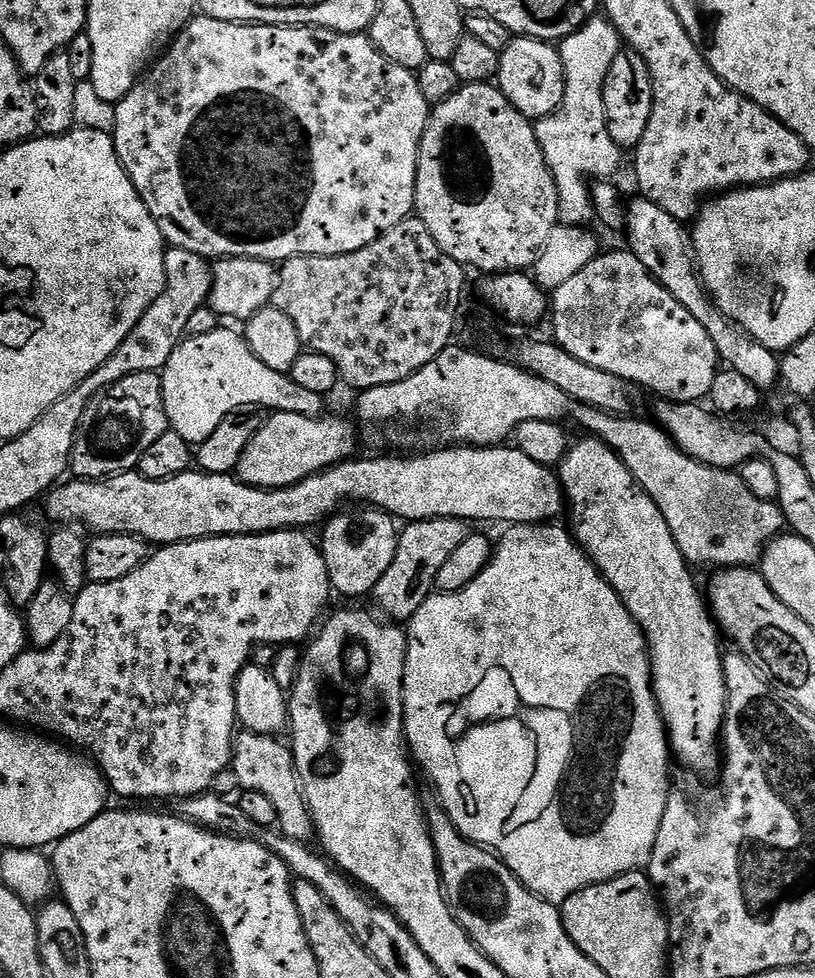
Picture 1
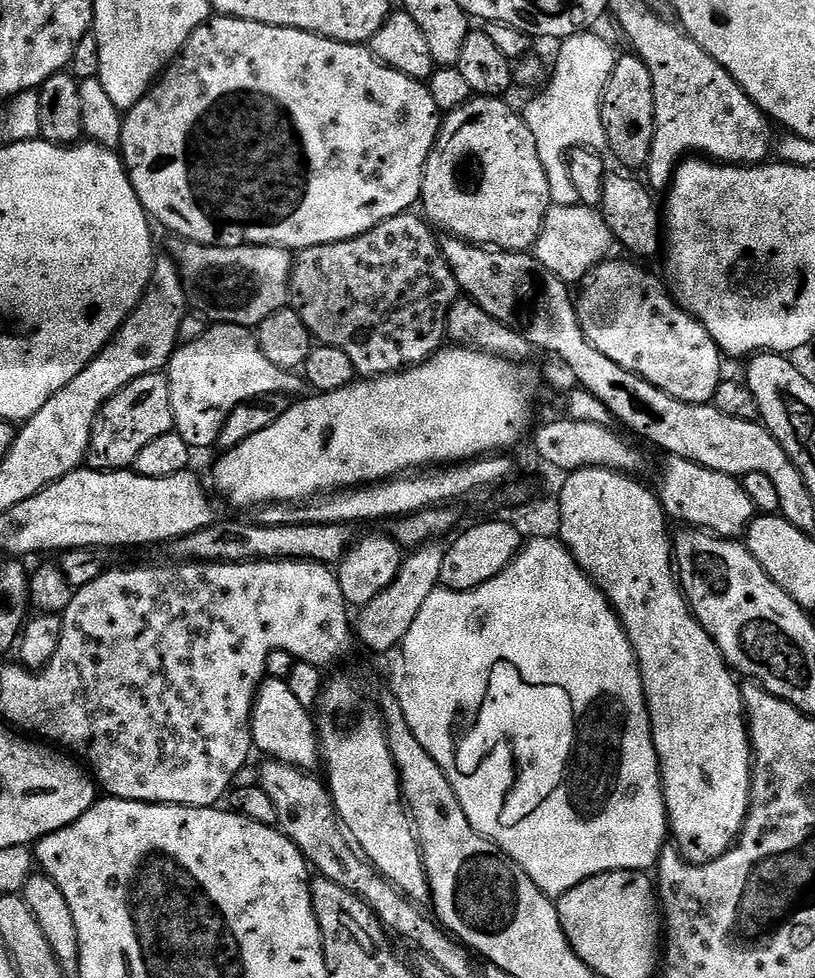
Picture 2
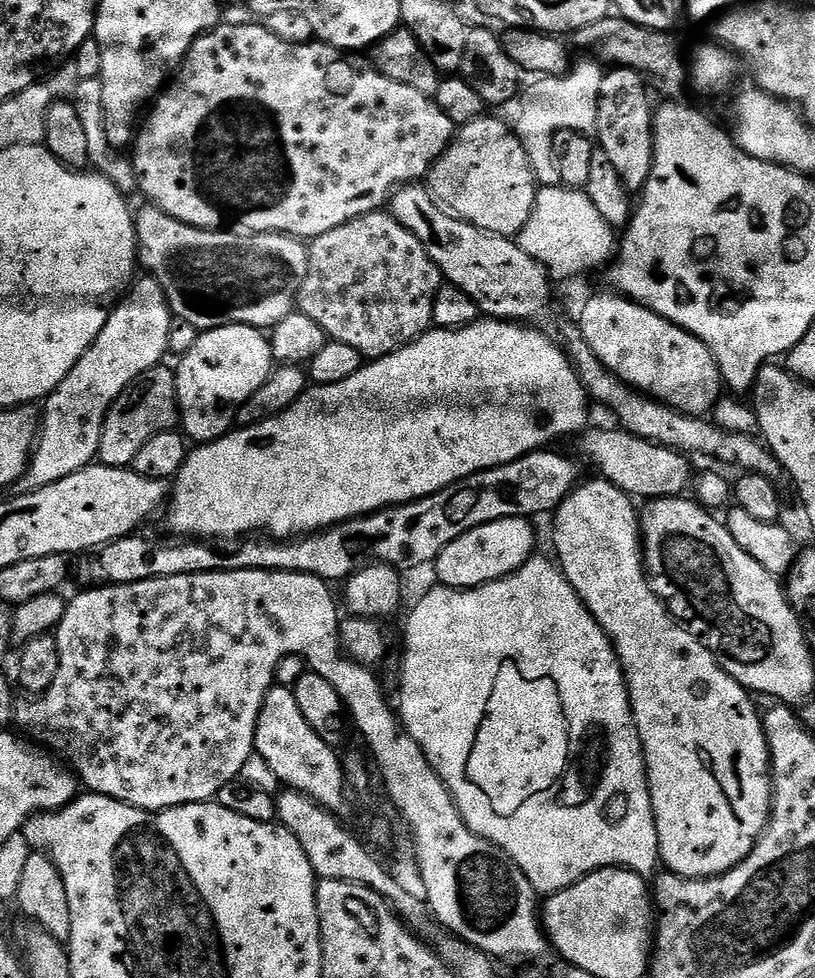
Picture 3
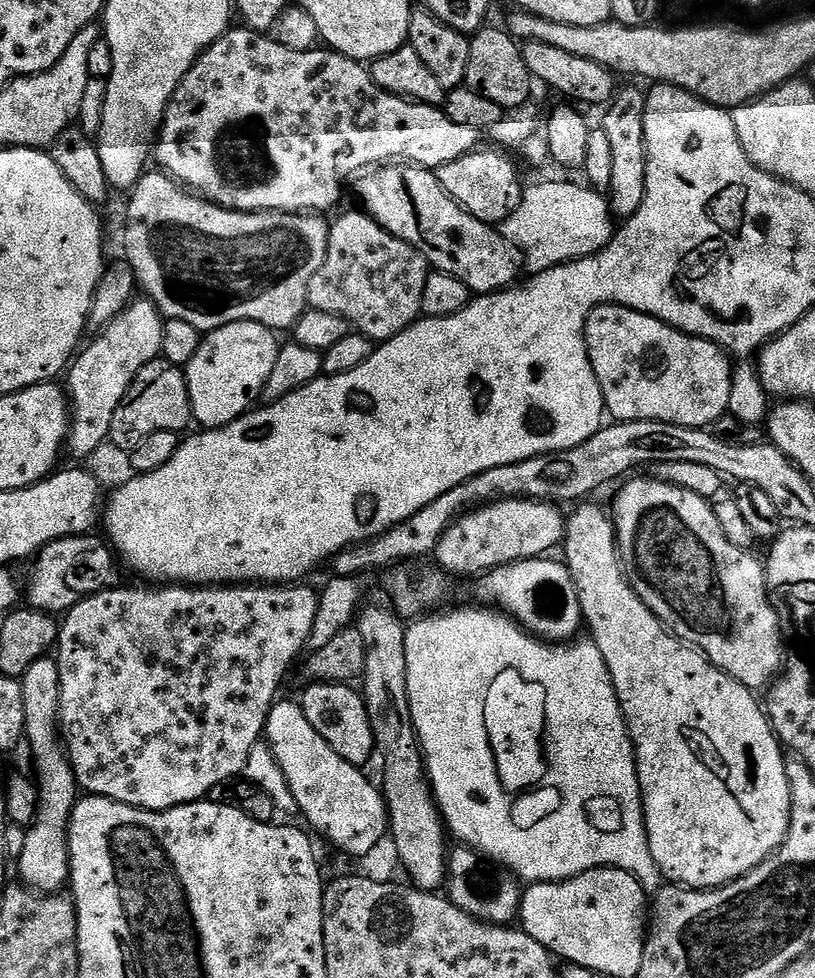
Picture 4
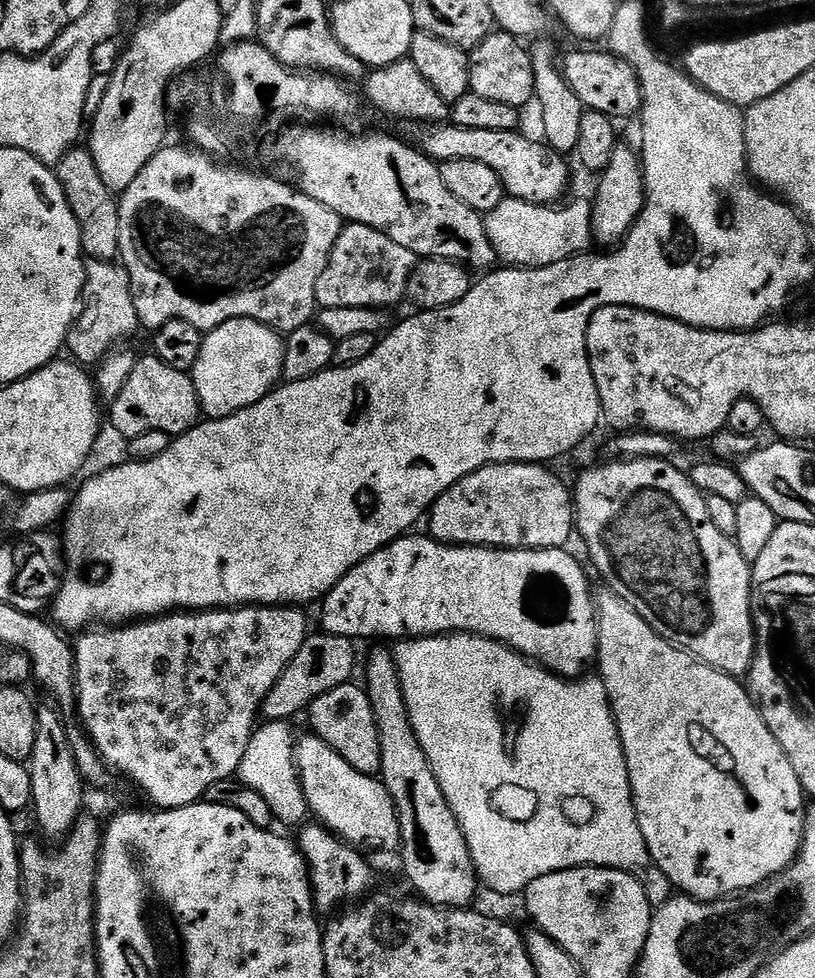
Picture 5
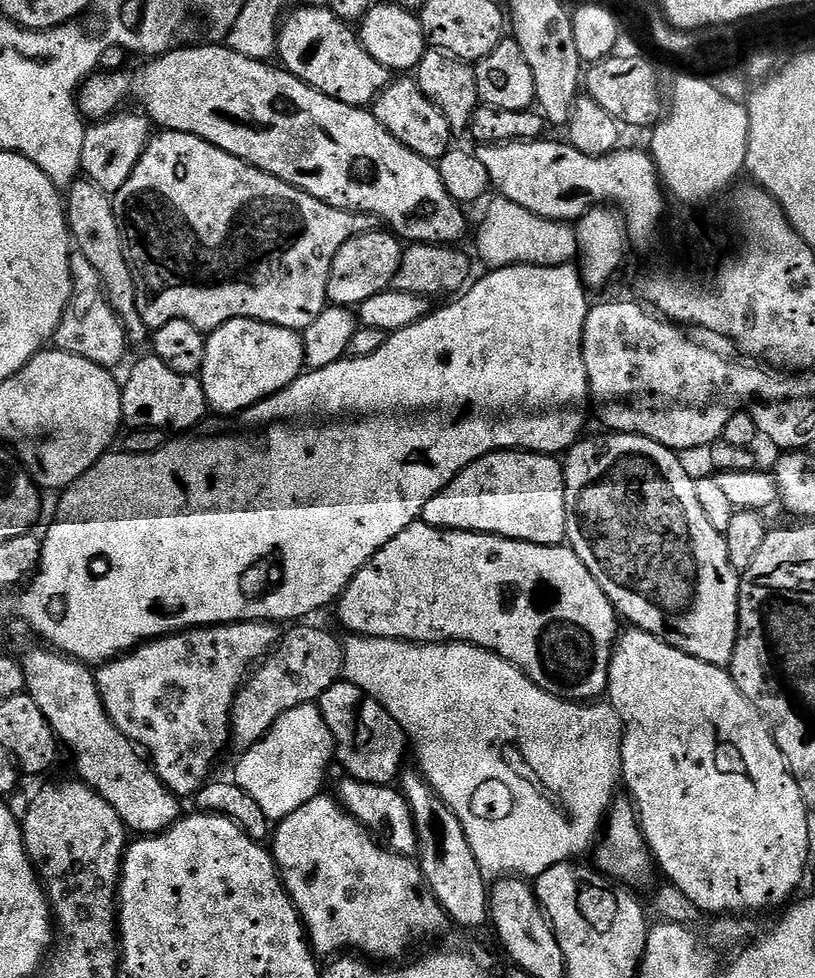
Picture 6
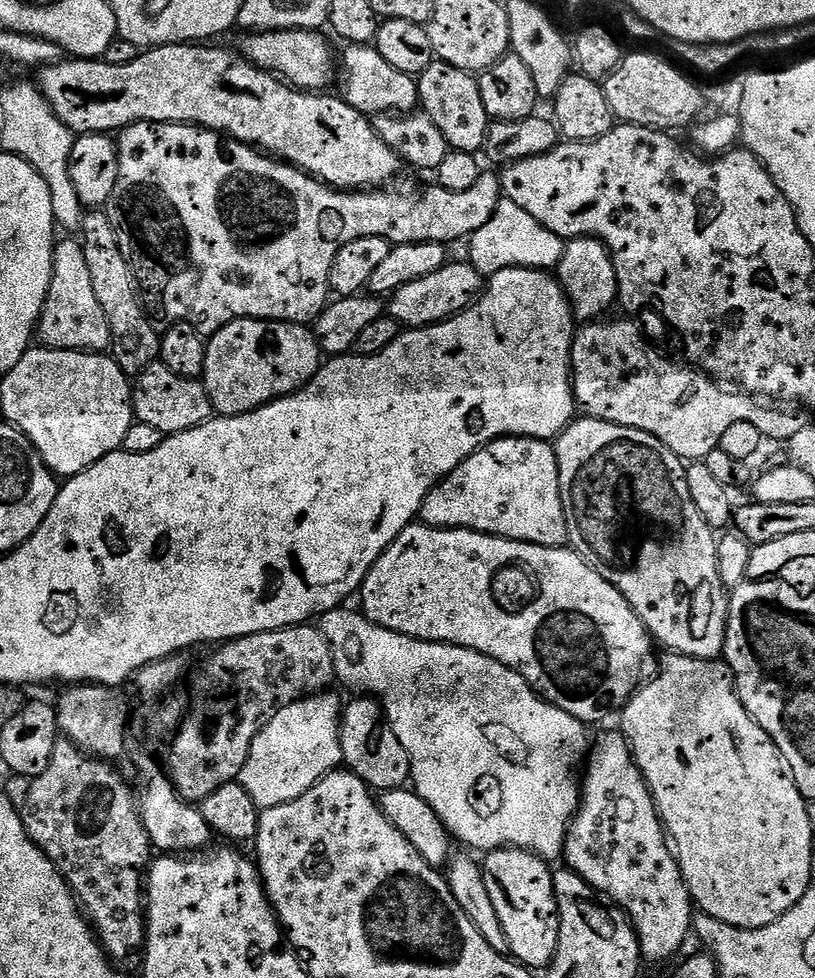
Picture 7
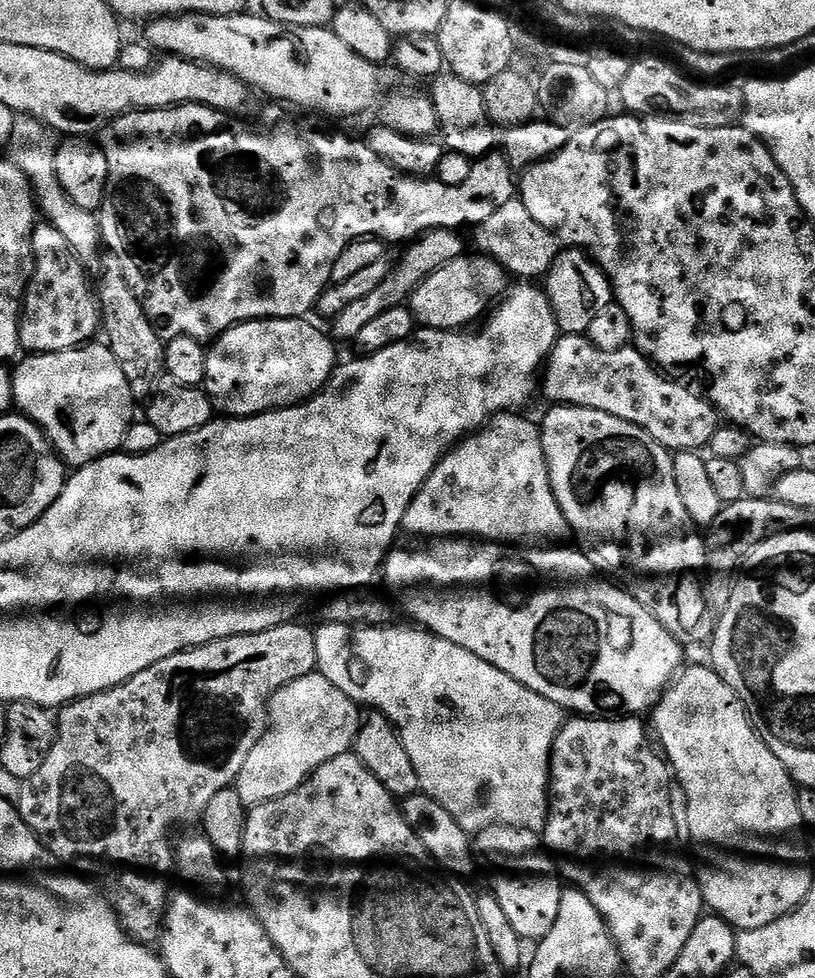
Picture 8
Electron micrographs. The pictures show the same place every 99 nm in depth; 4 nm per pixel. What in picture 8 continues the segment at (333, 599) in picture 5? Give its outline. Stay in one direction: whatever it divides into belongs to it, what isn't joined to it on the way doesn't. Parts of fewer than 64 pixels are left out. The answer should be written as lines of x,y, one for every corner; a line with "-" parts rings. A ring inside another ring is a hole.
432,538
417,544
420,544
417,548
397,547
389,551
382,565
382,580
384,576
385,582
388,583
387,591
398,608
400,603
401,610
412,619
409,621
425,632
433,632
436,636
442,637
446,642
454,642
454,646
462,646
462,650
470,650
470,654
478,654
482,662
490,662
490,666
498,666
502,674
510,674
514,682
522,682
522,686
534,690
534,694
542,694
542,698
554,702
558,707
563,708
565,713
601,718
619,718
647,713
656,707
665,688
685,667
685,645
676,640
674,634
670,634
670,630
666,630
666,626
662,626
662,622
658,622
658,618
650,614
646,606
642,606
642,602
634,599
631,592
623,587
620,589
607,584
612,582
597,575
592,563
575,547
572,549
560,548
564,546
505,546
500,542
477,542
472,538

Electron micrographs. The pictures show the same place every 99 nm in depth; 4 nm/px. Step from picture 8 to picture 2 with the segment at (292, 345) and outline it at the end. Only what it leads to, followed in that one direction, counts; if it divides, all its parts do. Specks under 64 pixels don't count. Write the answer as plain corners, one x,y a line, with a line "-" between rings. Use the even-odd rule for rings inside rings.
218,324
209,327
208,332
202,334
202,338
198,338
198,342
180,344
172,353
172,359
168,361
166,375
170,386
170,406
172,407
174,431
193,450
208,448
211,444
215,445
219,441
220,431
226,418
230,418
230,414
235,408
246,403
247,400
275,392
279,392
282,396
296,398
303,393
300,391
305,391
306,388
305,381
296,372
287,372
274,366
274,362
270,362
266,358
266,354
262,354
255,335
249,329
237,324

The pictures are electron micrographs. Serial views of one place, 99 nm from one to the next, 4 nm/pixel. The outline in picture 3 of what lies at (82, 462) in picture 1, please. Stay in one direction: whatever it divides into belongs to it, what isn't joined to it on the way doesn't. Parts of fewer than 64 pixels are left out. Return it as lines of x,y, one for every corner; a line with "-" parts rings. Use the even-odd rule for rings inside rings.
164,367
146,370
146,374
142,374
112,403
112,409
104,417
99,463
108,464
111,468
127,468
138,450
142,450
154,434
171,432
177,427
180,405
176,403
176,373
171,367

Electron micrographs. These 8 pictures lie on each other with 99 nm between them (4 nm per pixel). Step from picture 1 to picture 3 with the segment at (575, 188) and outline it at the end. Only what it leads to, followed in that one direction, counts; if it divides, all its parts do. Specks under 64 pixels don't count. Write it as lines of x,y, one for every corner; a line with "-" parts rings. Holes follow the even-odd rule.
584,58
581,64
573,63
563,76
542,76
533,79
533,84
523,89
514,131
530,158
537,185
555,188
560,184
554,150
554,138
558,133
595,133
604,74
605,69
597,61

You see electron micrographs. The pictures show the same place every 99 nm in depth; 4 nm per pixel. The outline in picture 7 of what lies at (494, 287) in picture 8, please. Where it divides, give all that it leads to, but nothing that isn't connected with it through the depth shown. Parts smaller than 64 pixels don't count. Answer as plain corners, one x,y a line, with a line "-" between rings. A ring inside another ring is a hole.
449,262
438,270
434,270
434,274
426,274
426,278
406,282
406,286
402,286
387,297
387,315
394,317
400,325
408,330
440,324
444,320
458,315
461,310
469,307
482,291
480,271
470,262
463,263

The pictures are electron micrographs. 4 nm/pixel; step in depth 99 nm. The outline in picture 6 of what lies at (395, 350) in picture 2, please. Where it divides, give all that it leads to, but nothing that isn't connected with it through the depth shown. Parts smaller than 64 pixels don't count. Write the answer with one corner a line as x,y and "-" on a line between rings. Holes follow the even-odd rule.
380,231
358,234
350,238
350,242
346,242
338,254
334,254
330,282
326,282
329,305
355,309
366,302
366,298
374,298
374,294
382,294
392,287
392,279
394,274
398,274
398,266
404,257
405,245
391,231

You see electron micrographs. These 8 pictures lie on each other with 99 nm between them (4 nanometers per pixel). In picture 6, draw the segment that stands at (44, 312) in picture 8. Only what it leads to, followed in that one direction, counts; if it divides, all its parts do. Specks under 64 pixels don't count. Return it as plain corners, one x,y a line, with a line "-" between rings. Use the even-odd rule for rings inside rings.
73,251
70,258
70,274
72,297
56,327
55,347
66,354
78,354
78,358
86,358
103,368
115,369
115,364
122,363
130,349
130,341
116,311
110,306
102,278
98,278
98,270
94,270
94,266
90,266
78,251

